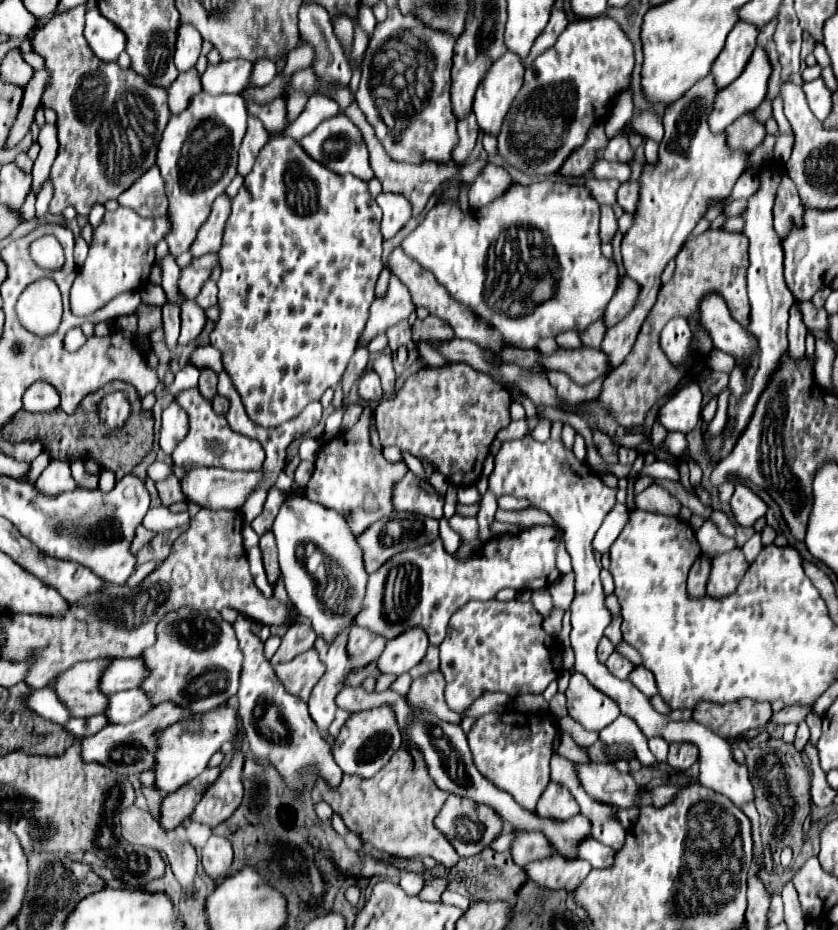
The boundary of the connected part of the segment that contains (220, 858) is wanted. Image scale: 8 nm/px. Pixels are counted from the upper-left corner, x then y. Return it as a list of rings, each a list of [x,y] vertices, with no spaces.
[[[211,836],[201,852],[201,862],[211,882],[217,884],[223,878],[223,874],[231,870],[231,862],[233,862],[231,842],[223,836]]]

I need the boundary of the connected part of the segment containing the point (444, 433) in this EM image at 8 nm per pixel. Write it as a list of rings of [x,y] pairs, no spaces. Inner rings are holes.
[[[449,362],[441,368],[423,366],[411,374],[393,398],[383,398],[375,408],[375,424],[383,446],[409,450],[427,458],[451,484],[475,484],[495,434],[509,426],[511,394],[491,376],[465,362]]]

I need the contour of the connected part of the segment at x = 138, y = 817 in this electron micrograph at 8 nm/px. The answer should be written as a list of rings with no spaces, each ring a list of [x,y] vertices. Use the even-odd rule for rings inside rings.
[[[131,806],[127,810],[121,812],[121,834],[123,838],[129,842],[129,844],[143,844],[143,846],[149,846],[149,848],[155,848],[159,852],[165,852],[167,854],[167,860],[171,864],[171,870],[175,874],[175,878],[179,880],[183,892],[187,896],[193,896],[195,894],[195,878],[197,878],[197,852],[195,848],[191,846],[189,838],[187,838],[187,832],[185,832],[185,826],[177,826],[173,830],[165,830],[149,812],[145,810],[139,810],[137,806]]]

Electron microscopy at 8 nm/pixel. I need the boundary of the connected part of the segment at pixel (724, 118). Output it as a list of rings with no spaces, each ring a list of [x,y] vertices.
[[[755,48],[749,58],[743,74],[731,82],[727,88],[719,90],[709,112],[709,128],[711,132],[723,132],[737,116],[747,110],[757,108],[767,94],[767,80],[771,74],[771,64],[763,48]]]

